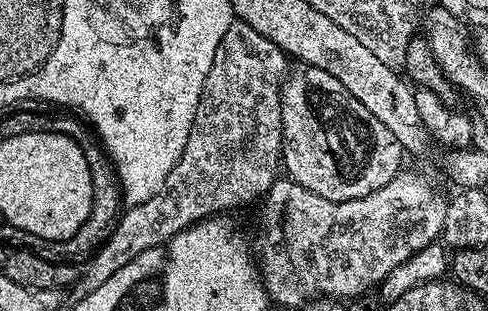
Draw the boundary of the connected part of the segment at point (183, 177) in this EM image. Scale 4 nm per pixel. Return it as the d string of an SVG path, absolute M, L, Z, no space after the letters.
M228 23L225 37L217 45L213 65L209 65L209 77L205 77L193 129L177 165L173 165L169 177L165 177L165 185L156 195L141 205L127 207L120 214L113 233L86 260L84 271L73 284L74 290L86 293L97 289L117 269L129 265L133 257L145 253L145 249L160 247L201 219L266 195L281 175L281 105L284 80L289 75L287 63L289 56L261 37L253 25Z

